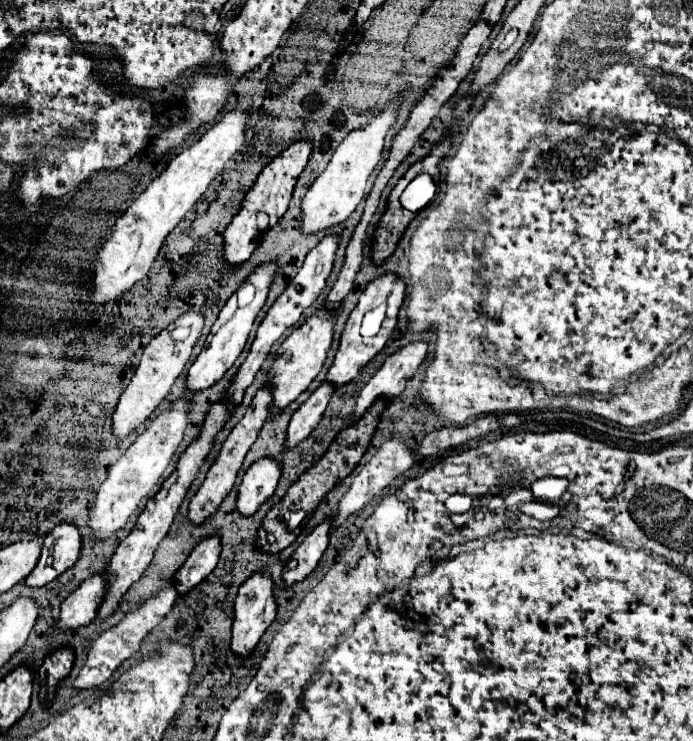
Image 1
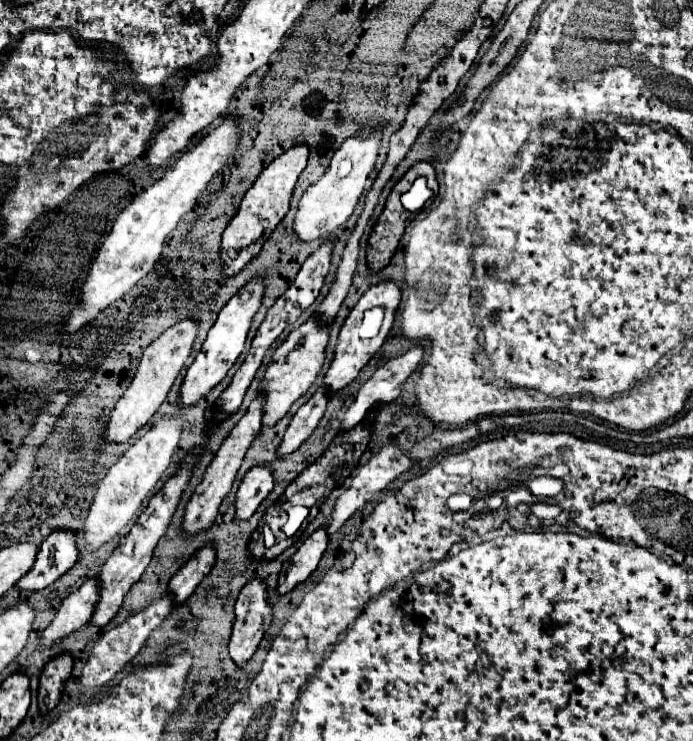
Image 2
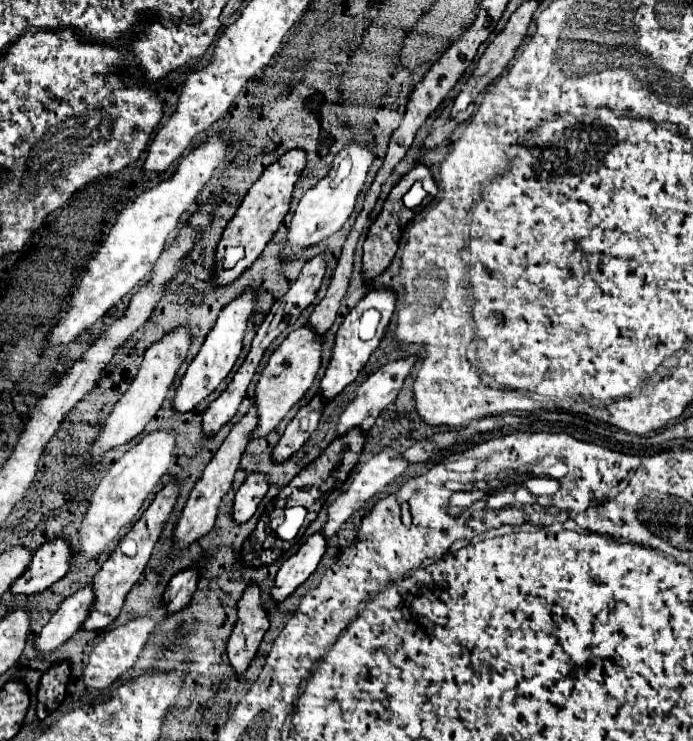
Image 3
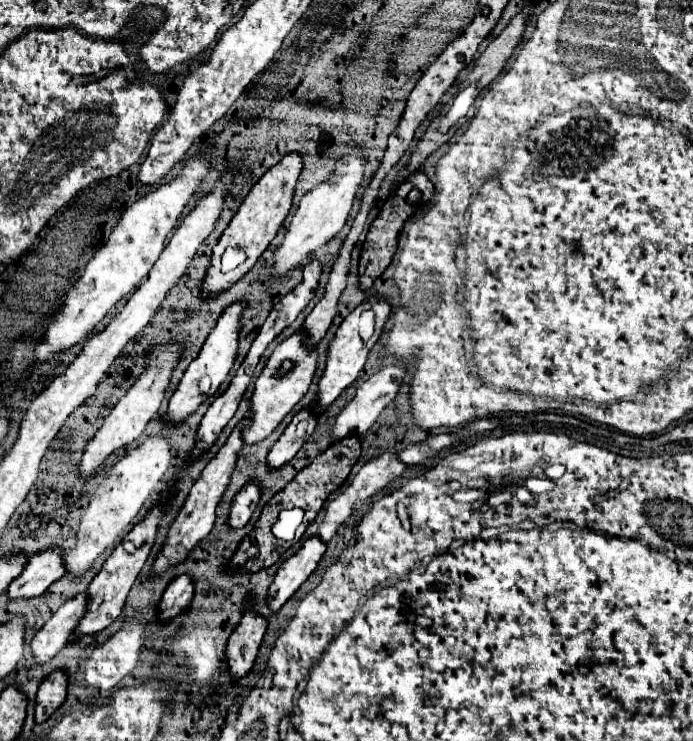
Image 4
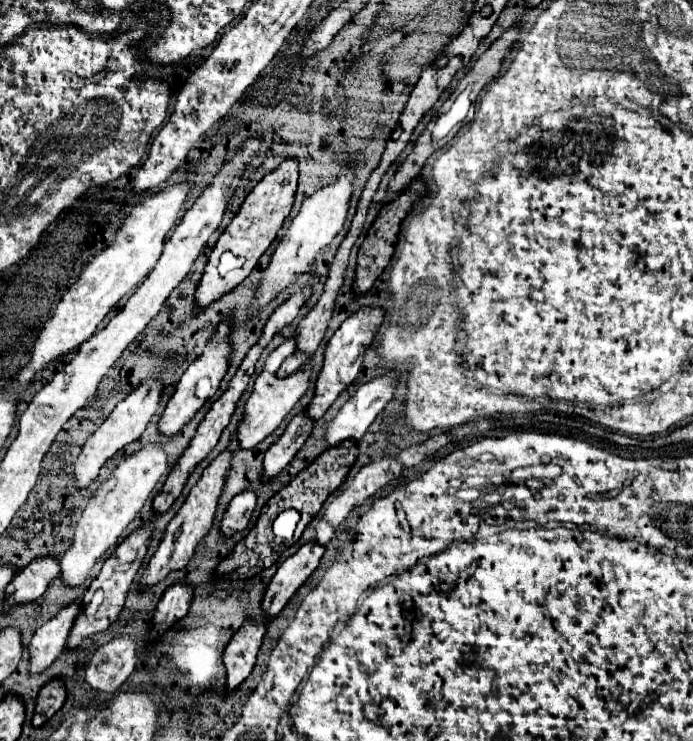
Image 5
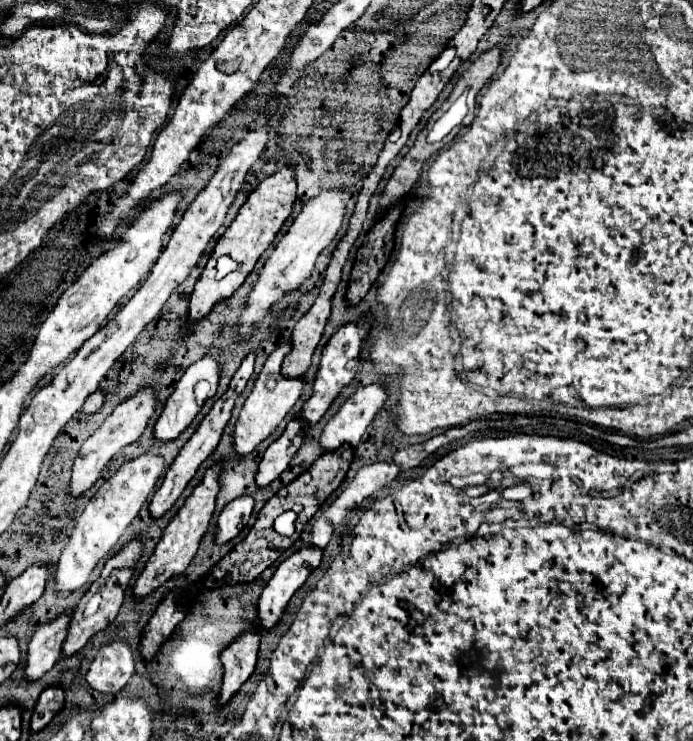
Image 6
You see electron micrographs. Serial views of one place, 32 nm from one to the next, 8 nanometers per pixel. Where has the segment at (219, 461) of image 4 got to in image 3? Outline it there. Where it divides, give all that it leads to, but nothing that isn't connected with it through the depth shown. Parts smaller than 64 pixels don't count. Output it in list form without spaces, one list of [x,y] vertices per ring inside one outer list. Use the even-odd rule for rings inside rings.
[[[252,404],[250,410],[248,410],[248,414],[232,428],[232,432],[228,434],[228,438],[220,446],[220,450],[214,454],[214,458],[206,466],[200,482],[194,486],[194,490],[192,490],[192,494],[190,494],[186,506],[184,506],[184,512],[182,512],[182,516],[180,516],[180,520],[178,520],[176,528],[174,528],[174,540],[176,540],[178,548],[192,544],[194,540],[202,538],[204,534],[208,534],[212,530],[214,520],[216,520],[216,512],[218,512],[218,504],[220,504],[220,500],[224,498],[224,494],[232,486],[234,474],[236,474],[236,470],[240,466],[240,460],[242,460],[242,454],[244,454],[246,446],[250,444],[252,432],[256,430],[256,426],[258,426],[258,406]]]

